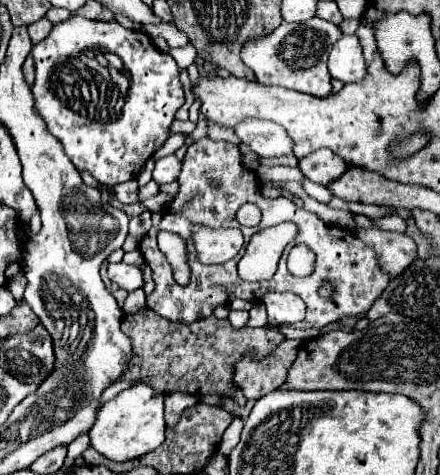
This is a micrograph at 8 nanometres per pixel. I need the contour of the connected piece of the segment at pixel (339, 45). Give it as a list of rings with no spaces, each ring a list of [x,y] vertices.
[[[345,36],[335,42],[329,54],[329,72],[341,82],[359,82],[365,72],[365,62],[361,54],[361,44],[357,36]]]

